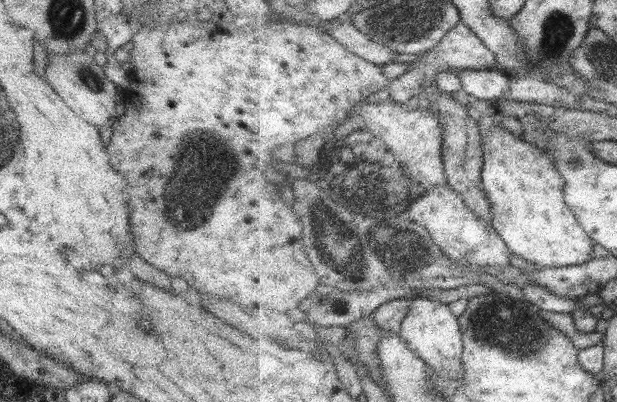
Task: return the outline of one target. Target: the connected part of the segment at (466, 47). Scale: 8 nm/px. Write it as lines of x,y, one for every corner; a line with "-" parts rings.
463,22
448,33
438,47
426,53
423,57
418,56
418,59
408,66
408,70
387,87
391,100
402,105
408,105
408,101
412,97
416,97
416,95
425,91
425,83
428,80
437,84
437,77
440,72
458,72
467,69
492,70
499,68
499,61
497,55
478,37
478,34

